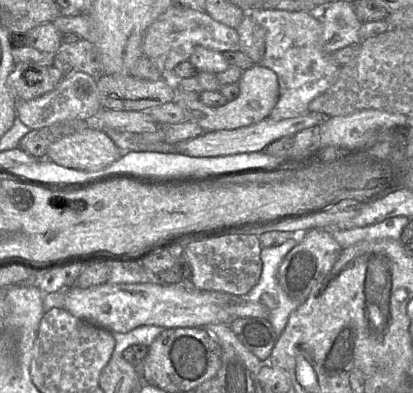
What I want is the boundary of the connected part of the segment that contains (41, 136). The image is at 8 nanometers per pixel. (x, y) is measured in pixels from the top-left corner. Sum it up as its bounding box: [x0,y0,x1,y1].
[19,118,89,159]

